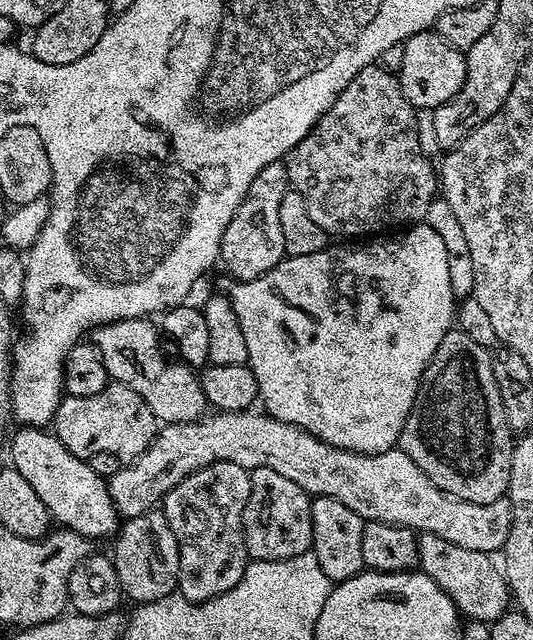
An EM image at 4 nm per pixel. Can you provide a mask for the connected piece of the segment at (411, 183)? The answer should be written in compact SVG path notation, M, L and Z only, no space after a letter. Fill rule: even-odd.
M373 63L362 68L360 74L344 86L333 106L285 156L284 163L290 188L302 195L312 222L316 222L327 237L366 238L371 234L382 234L425 221L428 206L435 200L440 188L435 165L433 168L430 160L431 157L420 146L416 110L408 98L404 98L397 75L385 72Z

